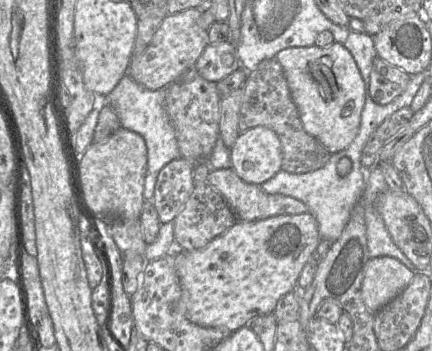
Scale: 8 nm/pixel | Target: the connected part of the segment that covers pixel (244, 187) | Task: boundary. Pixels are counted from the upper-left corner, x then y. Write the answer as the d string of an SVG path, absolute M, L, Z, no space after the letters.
M232 168L211 170L207 182L224 197L238 221L255 221L277 215L308 212L308 207L302 201L282 194L266 193L260 185L244 182Z

